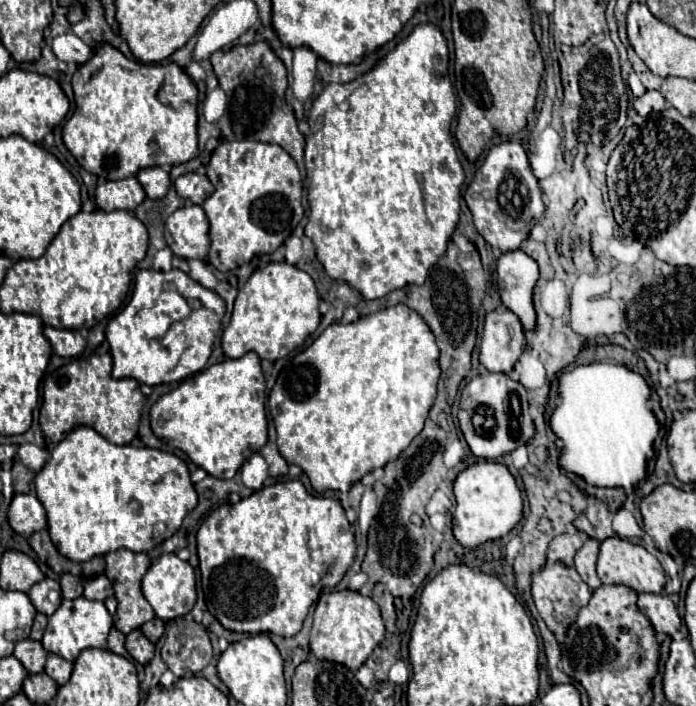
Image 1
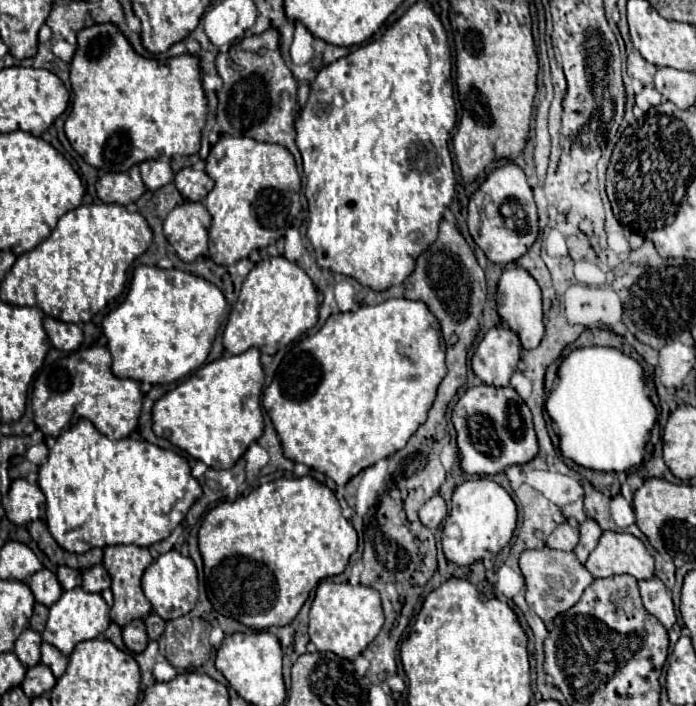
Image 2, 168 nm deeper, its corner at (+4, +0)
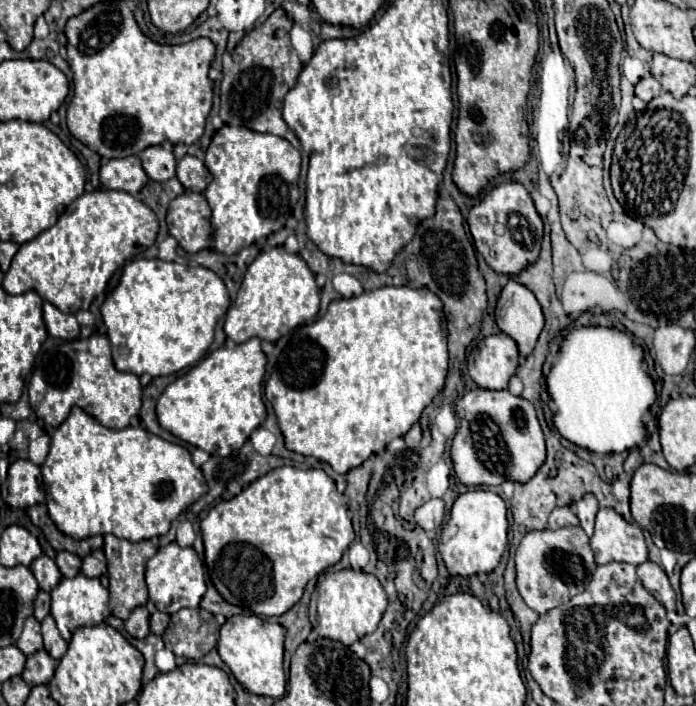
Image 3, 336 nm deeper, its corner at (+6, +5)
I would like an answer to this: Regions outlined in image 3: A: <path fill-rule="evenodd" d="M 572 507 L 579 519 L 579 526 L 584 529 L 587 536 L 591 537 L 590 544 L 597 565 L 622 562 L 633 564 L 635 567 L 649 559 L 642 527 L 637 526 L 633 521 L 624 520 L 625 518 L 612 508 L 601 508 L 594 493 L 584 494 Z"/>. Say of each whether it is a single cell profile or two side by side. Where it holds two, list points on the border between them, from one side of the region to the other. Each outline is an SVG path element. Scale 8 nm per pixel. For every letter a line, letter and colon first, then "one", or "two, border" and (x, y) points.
A: two, border (600, 507), (595, 513), (591, 536)

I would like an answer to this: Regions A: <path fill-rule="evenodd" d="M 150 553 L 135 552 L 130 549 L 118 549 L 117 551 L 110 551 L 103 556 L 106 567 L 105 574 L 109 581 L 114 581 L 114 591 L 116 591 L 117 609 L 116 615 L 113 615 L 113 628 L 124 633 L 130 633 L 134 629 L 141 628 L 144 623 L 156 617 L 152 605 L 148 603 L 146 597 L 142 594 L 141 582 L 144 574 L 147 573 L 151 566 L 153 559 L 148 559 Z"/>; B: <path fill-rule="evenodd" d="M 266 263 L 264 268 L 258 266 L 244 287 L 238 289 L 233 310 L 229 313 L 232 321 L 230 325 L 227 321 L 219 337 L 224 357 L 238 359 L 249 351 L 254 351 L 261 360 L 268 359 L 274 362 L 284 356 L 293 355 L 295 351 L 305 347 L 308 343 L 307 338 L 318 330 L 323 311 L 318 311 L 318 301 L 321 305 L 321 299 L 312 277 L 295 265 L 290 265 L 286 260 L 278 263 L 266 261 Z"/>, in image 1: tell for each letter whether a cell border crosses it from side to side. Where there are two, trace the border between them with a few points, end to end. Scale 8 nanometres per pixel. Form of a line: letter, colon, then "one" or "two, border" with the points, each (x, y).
A: one
B: one

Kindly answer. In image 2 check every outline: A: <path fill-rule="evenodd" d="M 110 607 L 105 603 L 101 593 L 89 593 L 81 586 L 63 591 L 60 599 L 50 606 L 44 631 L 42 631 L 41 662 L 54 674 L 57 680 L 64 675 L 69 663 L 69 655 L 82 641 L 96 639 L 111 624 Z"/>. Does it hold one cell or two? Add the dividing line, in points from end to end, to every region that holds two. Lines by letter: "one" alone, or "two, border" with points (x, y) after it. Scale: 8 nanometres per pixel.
A: two, border (43, 642), (52, 644), (68, 656)

